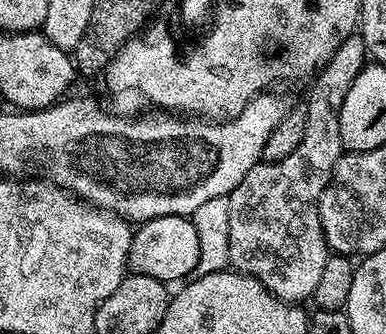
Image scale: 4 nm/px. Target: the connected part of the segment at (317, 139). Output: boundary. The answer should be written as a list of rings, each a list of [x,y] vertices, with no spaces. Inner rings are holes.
[[[360,35],[349,36],[337,47],[332,58],[325,63],[312,77],[309,88],[309,100],[305,104],[307,110],[307,130],[303,134],[303,142],[287,158],[278,164],[259,162],[235,186],[229,197],[229,262],[238,272],[257,277],[265,289],[278,296],[280,300],[305,302],[313,295],[315,286],[319,286],[319,278],[325,273],[325,263],[329,261],[331,249],[325,243],[325,235],[321,230],[319,218],[319,202],[325,187],[329,185],[331,174],[335,170],[335,162],[343,155],[341,135],[339,134],[339,114],[343,106],[343,98],[347,90],[351,90],[351,82],[367,63],[365,41]]]

